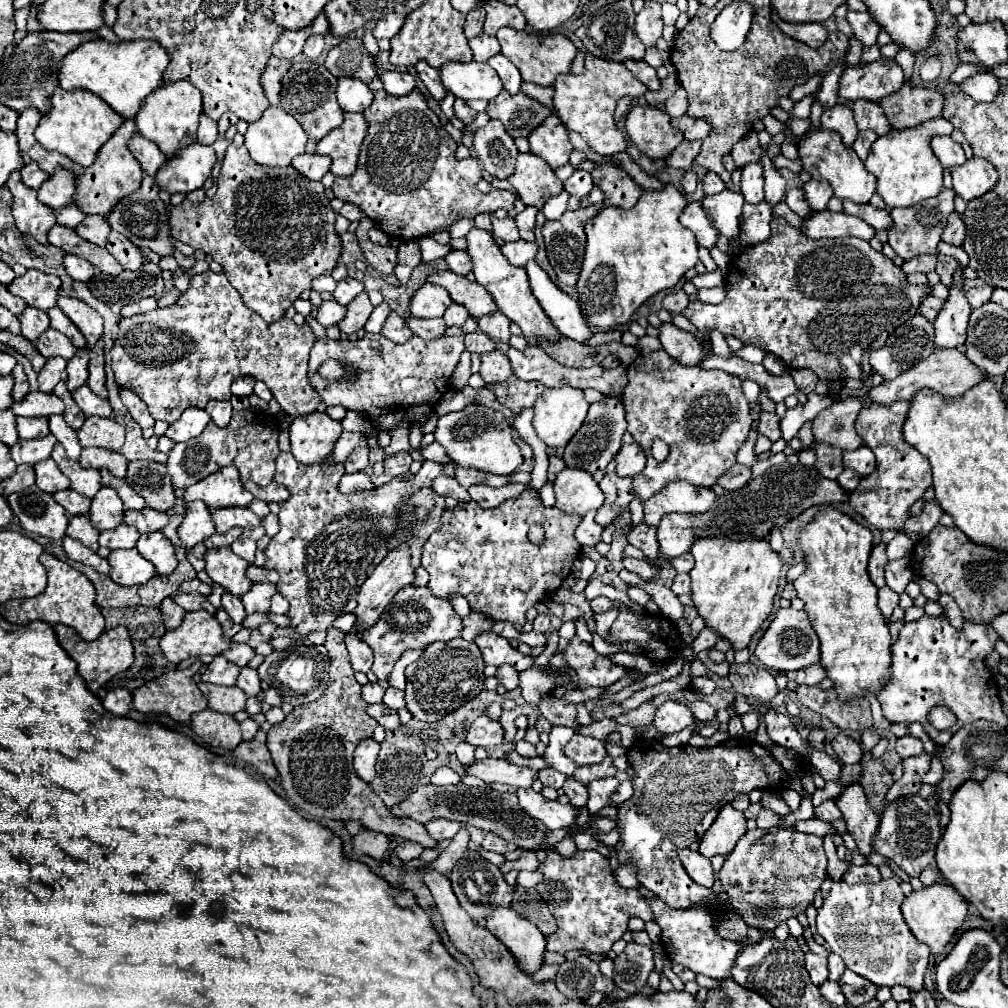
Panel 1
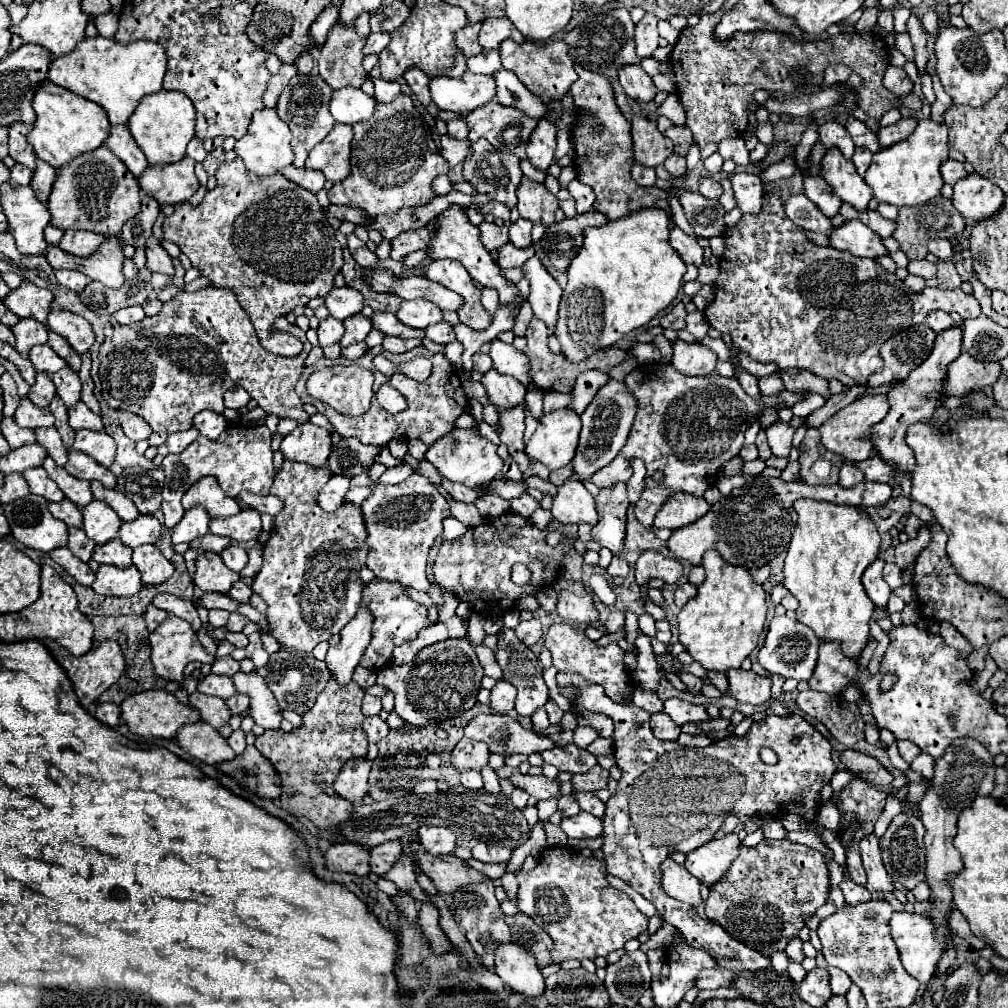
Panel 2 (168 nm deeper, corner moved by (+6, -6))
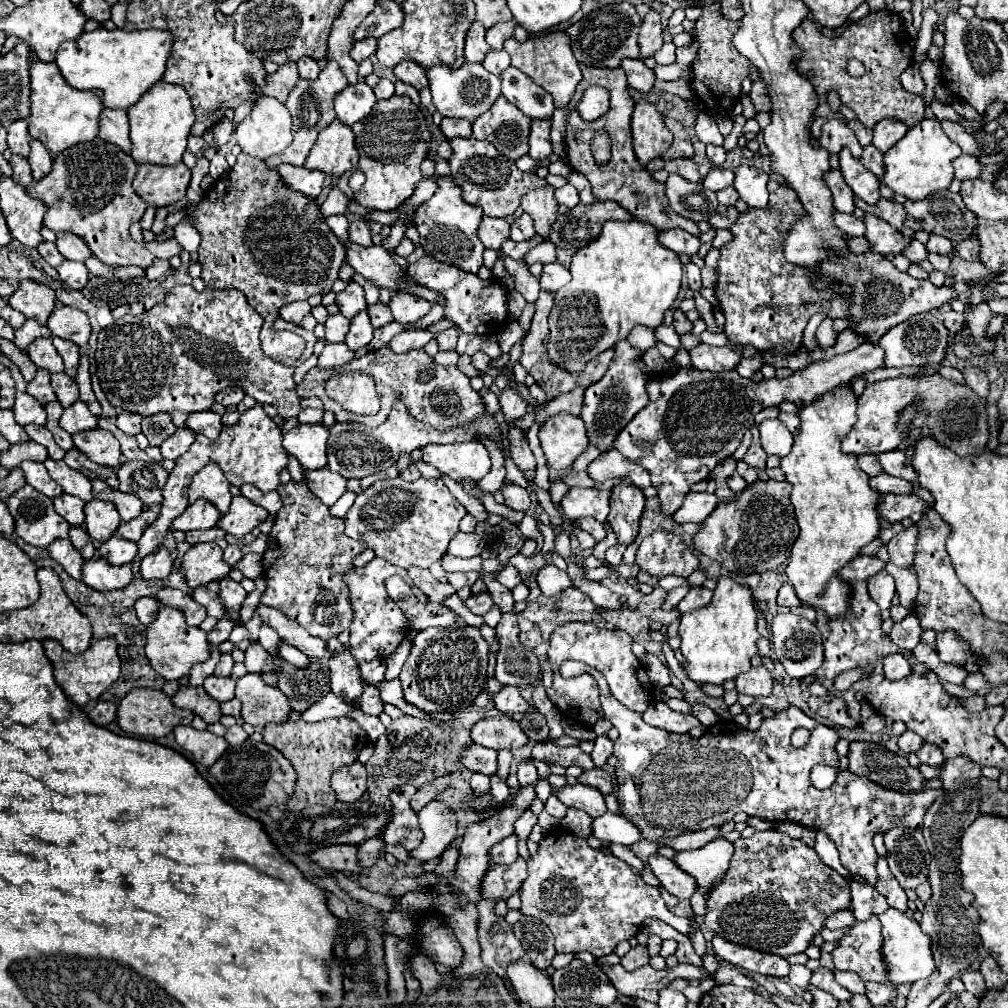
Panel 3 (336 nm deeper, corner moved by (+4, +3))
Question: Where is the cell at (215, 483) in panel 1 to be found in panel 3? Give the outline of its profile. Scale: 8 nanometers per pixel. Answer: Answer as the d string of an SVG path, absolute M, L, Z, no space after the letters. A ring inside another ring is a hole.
M206 464L202 470L198 470L192 478L192 484L188 486L190 502L196 502L198 498L204 498L212 502L220 514L228 512L230 506L230 492L228 492L228 480L224 478L224 472L218 464Z

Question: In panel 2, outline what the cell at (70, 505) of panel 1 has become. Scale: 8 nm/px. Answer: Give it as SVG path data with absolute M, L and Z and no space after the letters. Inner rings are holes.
M62 499L58 503L50 503L48 509L50 509L50 513L56 519L64 521L68 527L80 527L82 525L82 511L80 511L80 507L70 503L68 499Z

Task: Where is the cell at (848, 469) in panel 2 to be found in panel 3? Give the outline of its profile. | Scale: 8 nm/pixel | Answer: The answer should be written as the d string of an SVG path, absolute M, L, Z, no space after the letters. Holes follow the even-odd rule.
M868 454L858 456L858 466L860 466L868 476L878 476L880 472L884 472L884 468L882 468L880 462L878 462L878 458L876 458L876 456L868 456Z

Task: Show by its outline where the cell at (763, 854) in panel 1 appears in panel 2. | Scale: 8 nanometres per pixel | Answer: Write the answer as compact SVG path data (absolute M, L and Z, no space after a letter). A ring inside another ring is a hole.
M788 839L782 841L762 841L756 847L740 847L738 857L732 861L724 877L710 887L710 897L706 901L706 917L722 925L734 939L746 943L750 949L760 951L762 955L772 955L786 949L790 937L798 935L806 919L814 915L818 907L826 903L828 897L828 869L826 859L820 851L810 849Z

